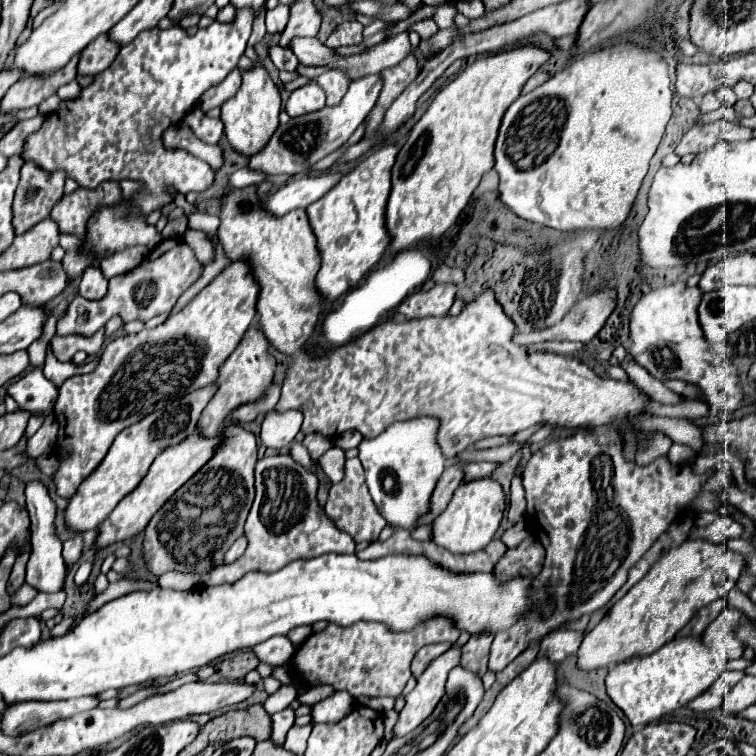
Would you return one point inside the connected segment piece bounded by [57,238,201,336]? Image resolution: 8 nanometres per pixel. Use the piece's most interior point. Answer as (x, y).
(151, 288)

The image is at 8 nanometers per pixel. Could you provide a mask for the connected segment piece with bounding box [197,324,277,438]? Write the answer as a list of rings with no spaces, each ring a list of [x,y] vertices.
[[[251,326],[247,330],[247,336],[243,336],[243,340],[239,342],[239,348],[235,348],[235,352],[225,360],[225,364],[219,368],[219,378],[217,378],[217,392],[215,396],[209,400],[209,404],[205,406],[205,410],[199,416],[197,422],[197,430],[203,436],[215,436],[219,432],[219,426],[225,422],[227,414],[237,408],[239,404],[247,404],[247,402],[257,402],[263,400],[273,384],[273,374],[277,368],[277,360],[269,354],[269,342],[265,338],[265,334],[259,330],[259,326]]]

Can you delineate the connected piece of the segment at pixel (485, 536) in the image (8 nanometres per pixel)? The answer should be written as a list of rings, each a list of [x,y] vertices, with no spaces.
[[[481,478],[481,480],[473,480],[467,484],[461,484],[451,502],[447,504],[445,512],[441,512],[435,520],[433,520],[433,532],[431,532],[431,540],[453,552],[453,554],[469,554],[469,552],[477,552],[483,546],[489,544],[489,540],[495,536],[501,518],[505,512],[505,494],[501,490],[501,486],[491,480],[491,478]]]

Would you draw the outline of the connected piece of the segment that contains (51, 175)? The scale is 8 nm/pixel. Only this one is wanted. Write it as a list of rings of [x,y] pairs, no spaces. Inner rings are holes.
[[[29,160],[21,168],[21,182],[13,202],[13,224],[17,234],[27,232],[33,224],[45,220],[51,208],[63,196],[65,172],[45,172]]]

